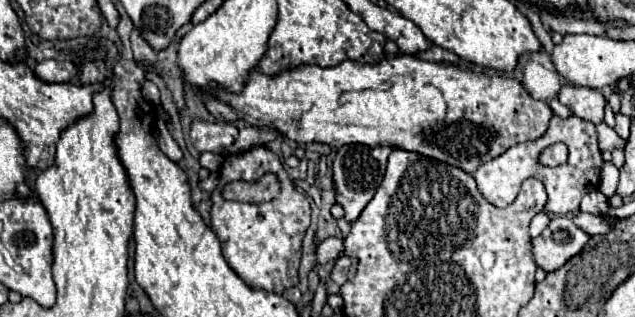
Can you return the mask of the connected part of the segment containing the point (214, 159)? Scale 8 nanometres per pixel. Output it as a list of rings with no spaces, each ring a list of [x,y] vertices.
[[[204,152],[199,156],[200,165],[211,172],[218,172],[221,167],[221,162],[223,162],[223,157],[221,155]]]

